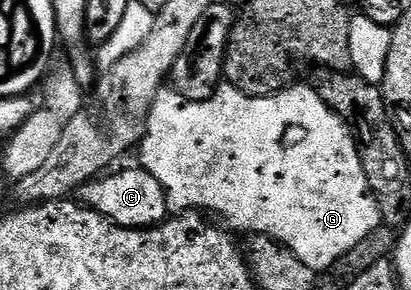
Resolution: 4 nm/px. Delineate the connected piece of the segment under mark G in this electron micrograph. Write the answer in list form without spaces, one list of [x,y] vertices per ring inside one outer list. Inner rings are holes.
[[[223,83],[207,100],[187,100],[185,102],[182,95],[176,91],[159,91],[150,107],[146,133],[136,155],[142,159],[139,160],[141,167],[145,168],[148,174],[152,174],[152,178],[156,178],[156,182],[160,182],[166,196],[166,209],[171,215],[199,210],[206,214],[215,212],[223,220],[219,220],[223,225],[229,226],[231,229],[239,228],[240,231],[246,232],[245,234],[270,236],[273,240],[283,244],[289,252],[296,254],[296,258],[300,258],[300,262],[304,262],[304,266],[314,269],[315,273],[322,274],[330,270],[338,259],[348,254],[348,250],[352,250],[352,246],[356,246],[368,234],[372,234],[382,224],[382,215],[370,192],[368,182],[364,178],[364,166],[360,166],[358,147],[354,144],[354,136],[343,120],[319,98],[317,87],[305,88],[304,85],[298,84],[295,88],[288,89],[287,92],[282,91],[275,91],[270,96],[249,96],[241,92],[239,88]]]

